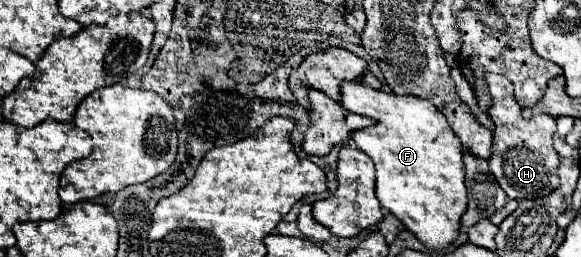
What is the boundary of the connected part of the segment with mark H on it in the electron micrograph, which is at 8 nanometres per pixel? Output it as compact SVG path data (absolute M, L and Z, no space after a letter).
M486 74L486 86L488 94L492 96L490 102L490 118L494 120L494 144L492 144L492 154L490 154L490 170L496 176L498 184L506 192L508 198L512 200L522 200L522 198L536 198L536 196L546 196L558 186L558 154L552 146L552 134L556 130L556 120L546 114L538 114L530 120L524 120L520 114L520 104L514 98L514 90L510 86L510 80L502 74Z

